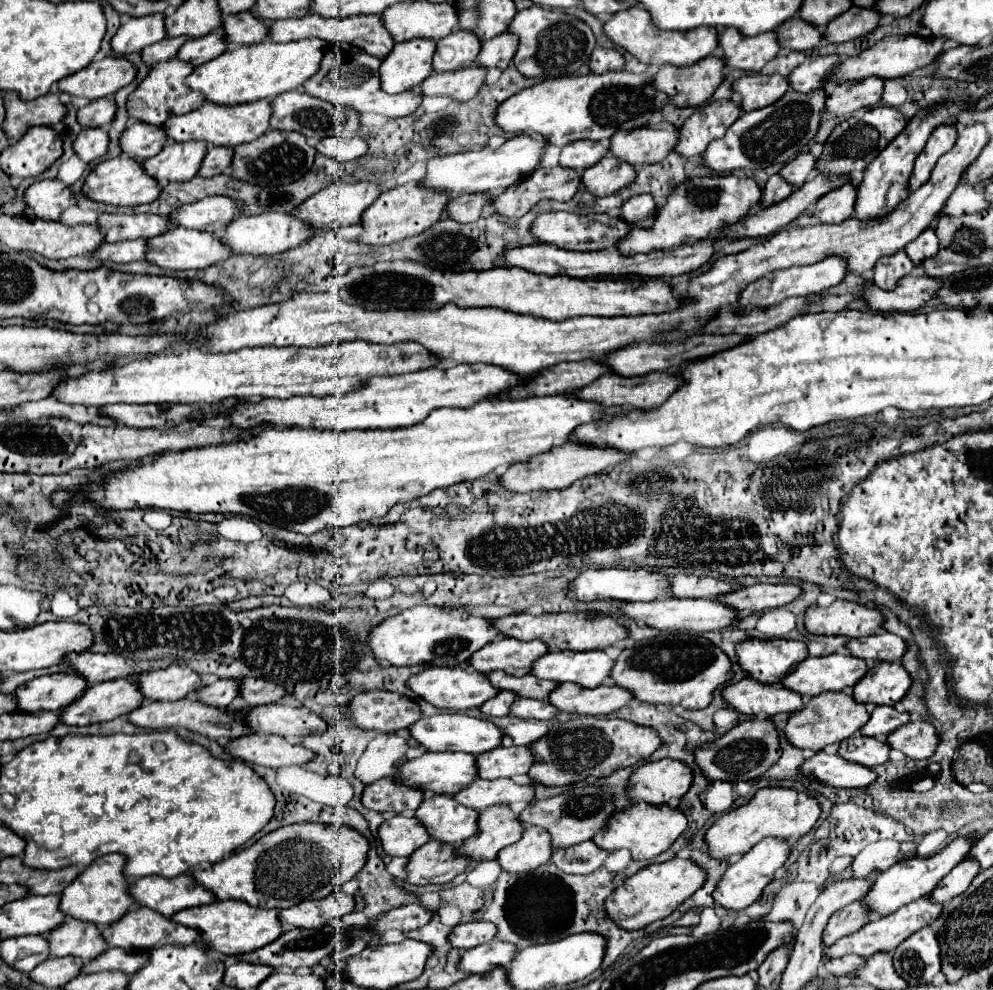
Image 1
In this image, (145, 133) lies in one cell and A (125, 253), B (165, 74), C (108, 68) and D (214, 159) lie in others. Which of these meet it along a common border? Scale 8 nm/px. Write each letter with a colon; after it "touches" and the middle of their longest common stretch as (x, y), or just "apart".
A: apart
B: touches (146, 122)
C: apart
D: apart

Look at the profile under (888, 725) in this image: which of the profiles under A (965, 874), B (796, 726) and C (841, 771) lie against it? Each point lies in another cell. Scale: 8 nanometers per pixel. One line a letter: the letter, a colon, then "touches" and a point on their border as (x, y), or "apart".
A: apart
B: touches (867, 721)
C: apart

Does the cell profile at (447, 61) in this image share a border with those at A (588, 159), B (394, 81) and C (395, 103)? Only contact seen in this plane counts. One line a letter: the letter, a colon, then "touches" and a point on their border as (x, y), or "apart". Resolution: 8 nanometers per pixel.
A: apart
B: touches (433, 57)
C: apart

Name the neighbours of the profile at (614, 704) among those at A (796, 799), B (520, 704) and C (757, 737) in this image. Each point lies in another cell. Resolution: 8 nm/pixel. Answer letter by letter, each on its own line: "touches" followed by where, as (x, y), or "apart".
A: apart
B: touches (553, 704)
C: apart

